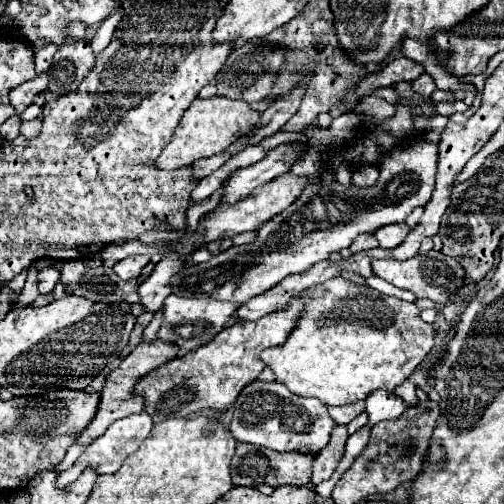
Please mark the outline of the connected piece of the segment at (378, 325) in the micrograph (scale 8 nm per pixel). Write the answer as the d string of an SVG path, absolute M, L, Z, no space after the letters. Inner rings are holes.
M341 276L331 278L319 286L311 286L297 294L303 304L303 312L287 336L287 340L275 348L267 348L259 354L267 368L273 370L275 382L289 388L291 394L303 398L319 398L327 406L345 406L365 400L373 390L395 390L395 386L407 380L407 374L423 362L435 344L435 328L421 320L417 306L397 300L393 296L373 296L369 286L359 286Z

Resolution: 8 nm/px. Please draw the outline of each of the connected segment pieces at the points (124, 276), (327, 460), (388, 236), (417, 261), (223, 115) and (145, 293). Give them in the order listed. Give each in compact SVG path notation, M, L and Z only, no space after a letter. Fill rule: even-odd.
M141 254L141 256L129 256L121 262L117 262L113 266L113 270L119 274L121 280L131 280L131 278L137 278L137 274L141 274L141 270L149 264L149 256Z
M335 426L333 434L331 434L331 442L327 444L327 448L323 448L323 452L319 452L319 456L313 462L311 484L319 484L319 482L327 480L333 474L339 460L343 458L347 438L349 438L347 426Z
M395 224L395 226L383 226L383 230L375 232L375 238L379 240L381 248L395 248L399 246L405 236L411 232L411 228L407 224Z
M429 252L427 256L417 254L417 256L413 256L409 260L403 260L403 262L391 260L391 258L373 260L371 268L373 268L375 276L391 282L397 288L411 290L417 298L431 298L439 306L453 304L455 290L457 290L457 286L461 282L461 280L457 280L457 272L455 272L457 270L457 260L451 258L451 256L443 256L441 252Z
M197 98L191 108L183 114L183 118L179 120L177 130L171 136L171 142L161 150L159 158L155 160L155 168L159 170L177 170L183 166L193 164L195 160L201 158L209 158L213 154L223 152L227 146L231 146L237 138L247 136L255 124L259 122L259 112L251 110L247 102L239 102L239 100L229 100L229 98Z
M171 254L171 258L163 258L155 266L151 278L139 286L137 290L139 304L145 308L145 312L161 310L163 300L171 294L169 280L173 274L177 274L183 268L183 258L185 256L177 256L177 254Z

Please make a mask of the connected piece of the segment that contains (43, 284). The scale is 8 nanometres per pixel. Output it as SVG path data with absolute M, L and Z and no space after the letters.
M53 266L43 268L39 272L39 284L37 284L39 294L51 294L53 288L55 288L55 284L59 282L59 276L61 276L61 272L57 268L53 268Z

